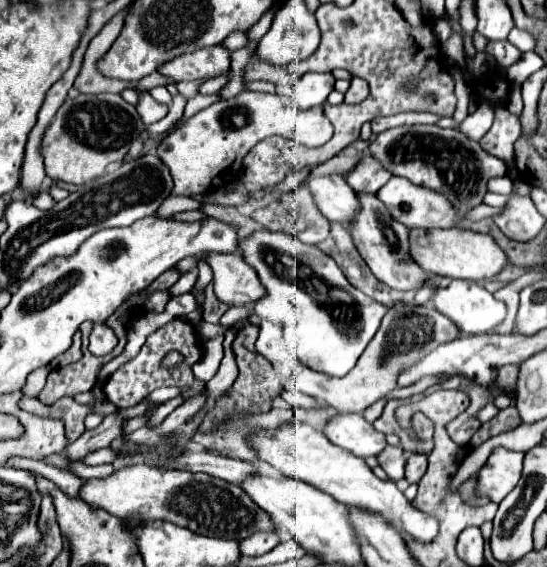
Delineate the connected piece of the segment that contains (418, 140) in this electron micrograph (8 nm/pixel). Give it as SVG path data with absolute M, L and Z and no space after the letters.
M403 125L379 133L369 145L369 153L379 159L383 169L391 175L407 177L411 183L427 189L435 189L445 195L459 213L455 227L465 227L465 215L483 203L487 181L491 177L505 175L507 167L495 155L483 151L479 141L469 139L457 129L441 129L437 125Z

